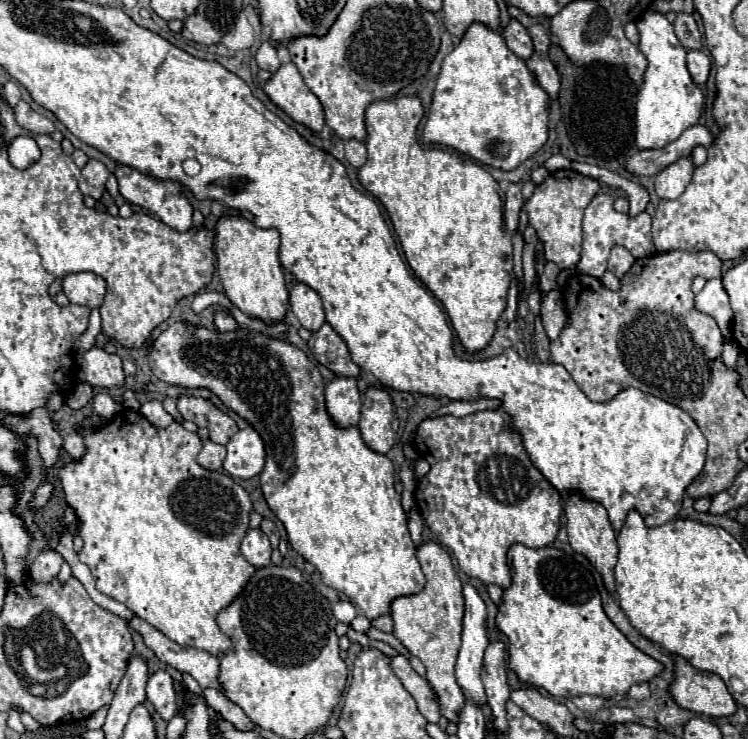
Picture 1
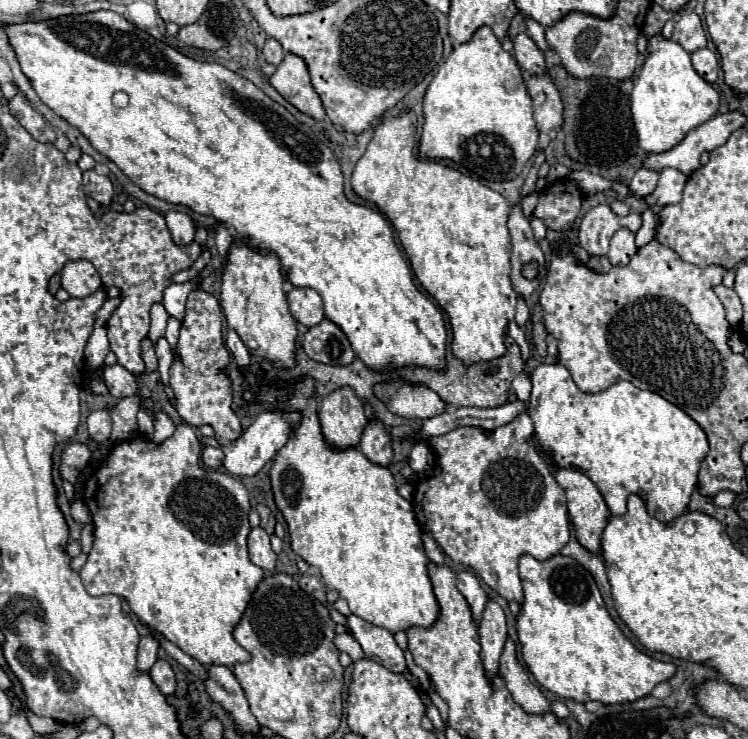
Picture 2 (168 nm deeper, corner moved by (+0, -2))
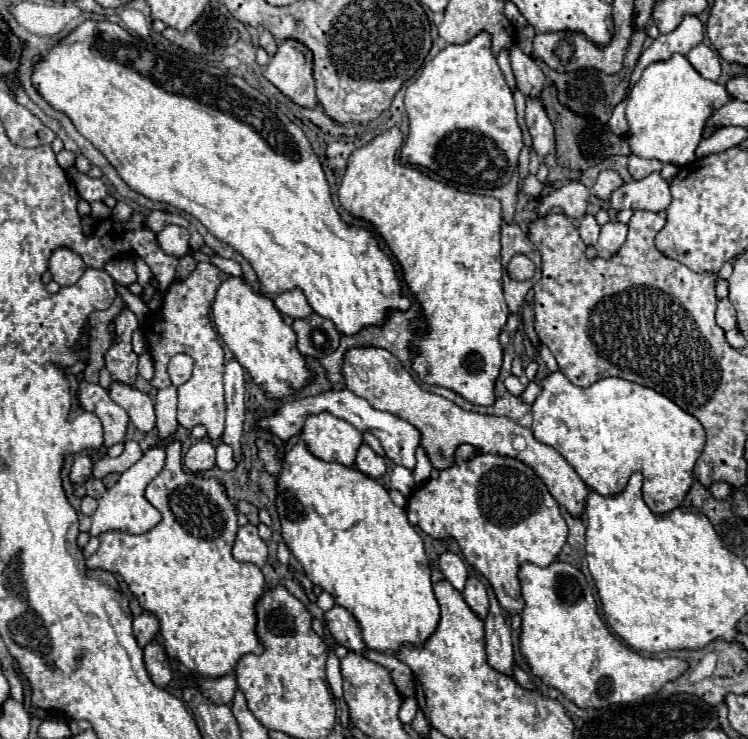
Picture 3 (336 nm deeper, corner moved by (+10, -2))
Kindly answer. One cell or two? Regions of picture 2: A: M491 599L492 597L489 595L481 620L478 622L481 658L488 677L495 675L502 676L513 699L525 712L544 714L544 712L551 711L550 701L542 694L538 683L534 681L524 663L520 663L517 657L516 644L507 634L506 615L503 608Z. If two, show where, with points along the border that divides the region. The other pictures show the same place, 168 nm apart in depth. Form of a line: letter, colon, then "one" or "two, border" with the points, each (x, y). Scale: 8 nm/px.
A: two, border (507, 636), (498, 659), (498, 674)

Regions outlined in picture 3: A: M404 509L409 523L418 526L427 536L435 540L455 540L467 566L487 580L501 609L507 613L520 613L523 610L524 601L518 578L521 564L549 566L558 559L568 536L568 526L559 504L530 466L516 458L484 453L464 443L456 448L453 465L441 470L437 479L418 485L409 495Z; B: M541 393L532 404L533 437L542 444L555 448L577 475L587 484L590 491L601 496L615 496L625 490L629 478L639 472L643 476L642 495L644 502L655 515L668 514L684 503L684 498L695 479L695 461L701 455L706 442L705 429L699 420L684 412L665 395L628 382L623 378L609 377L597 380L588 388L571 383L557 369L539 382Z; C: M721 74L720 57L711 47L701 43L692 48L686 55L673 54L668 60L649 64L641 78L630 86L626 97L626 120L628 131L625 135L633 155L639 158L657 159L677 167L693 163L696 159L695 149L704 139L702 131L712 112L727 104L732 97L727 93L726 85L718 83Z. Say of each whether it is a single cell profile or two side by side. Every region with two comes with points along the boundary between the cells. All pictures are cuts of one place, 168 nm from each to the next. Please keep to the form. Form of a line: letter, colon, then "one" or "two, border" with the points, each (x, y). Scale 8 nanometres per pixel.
A: one
B: one
C: two, border (686, 55), (686, 59), (703, 77), (717, 81)

